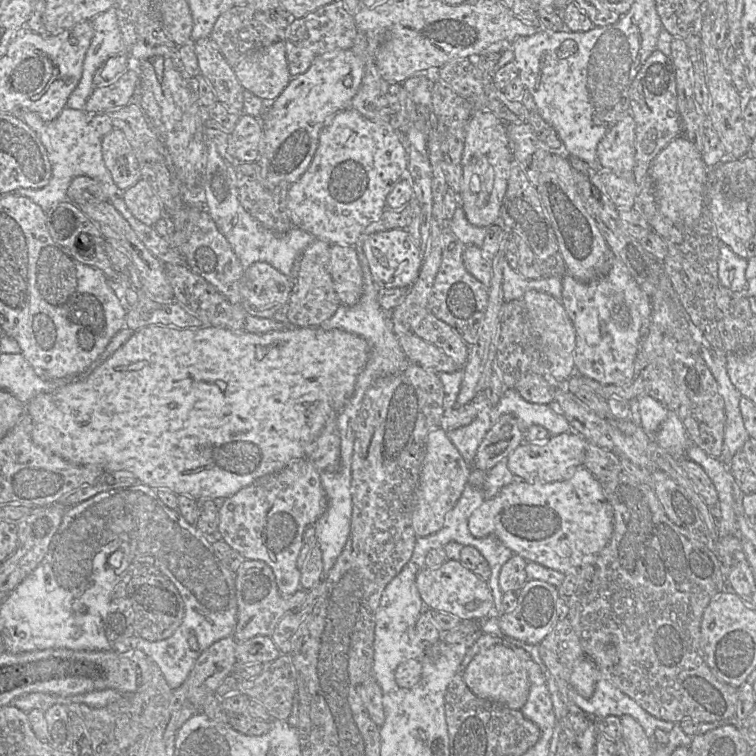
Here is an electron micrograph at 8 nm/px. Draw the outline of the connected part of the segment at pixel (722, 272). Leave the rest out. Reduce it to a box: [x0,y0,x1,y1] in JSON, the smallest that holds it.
[718,245,748,292]

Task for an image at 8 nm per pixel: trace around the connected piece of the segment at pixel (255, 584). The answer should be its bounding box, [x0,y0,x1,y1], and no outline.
[229,560,310,640]

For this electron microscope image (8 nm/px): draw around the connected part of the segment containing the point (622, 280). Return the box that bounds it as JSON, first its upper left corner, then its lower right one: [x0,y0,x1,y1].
[561,258,652,385]

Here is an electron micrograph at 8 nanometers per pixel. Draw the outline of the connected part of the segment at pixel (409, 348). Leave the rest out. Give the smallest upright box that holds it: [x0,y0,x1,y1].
[393,321,461,373]

